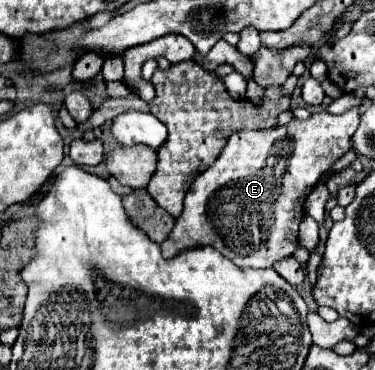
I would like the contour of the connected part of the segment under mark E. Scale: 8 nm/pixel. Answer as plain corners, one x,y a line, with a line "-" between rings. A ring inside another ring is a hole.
351,109
343,115
315,113
307,121
293,119
291,127
275,127
269,131
241,131
235,133
219,159
203,171
191,185
185,197
185,209
175,221
171,235
163,241
161,251
165,259
173,259
185,249
211,245
239,267
269,269
279,259
289,259
299,249
299,223
305,217
303,203
317,185
319,177
351,149
351,137
359,125
359,109

